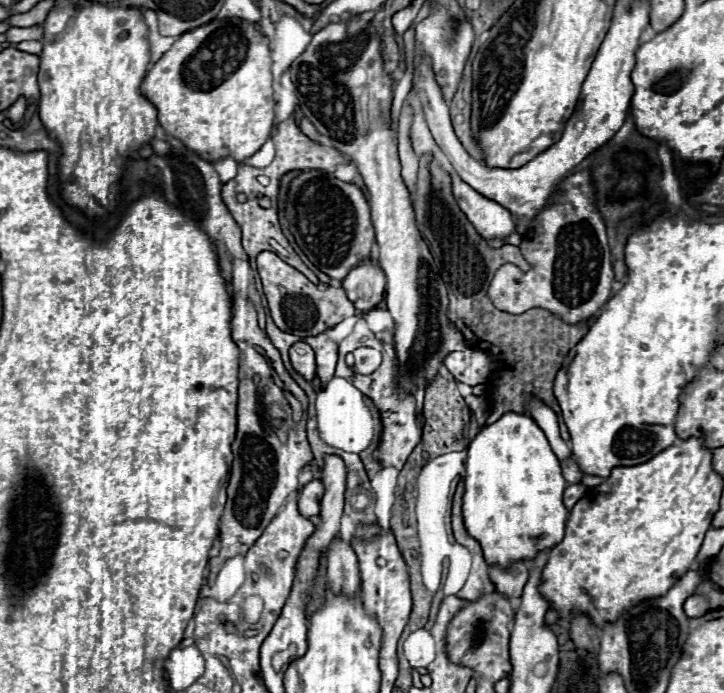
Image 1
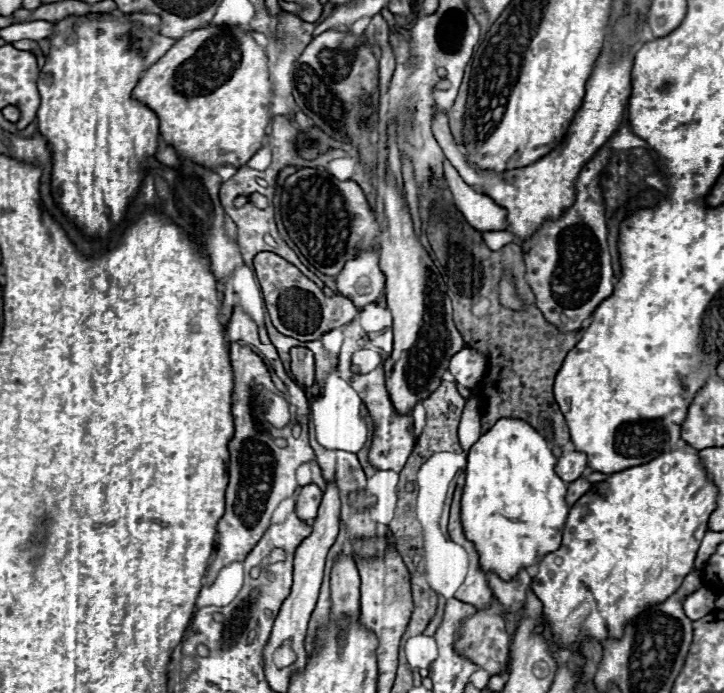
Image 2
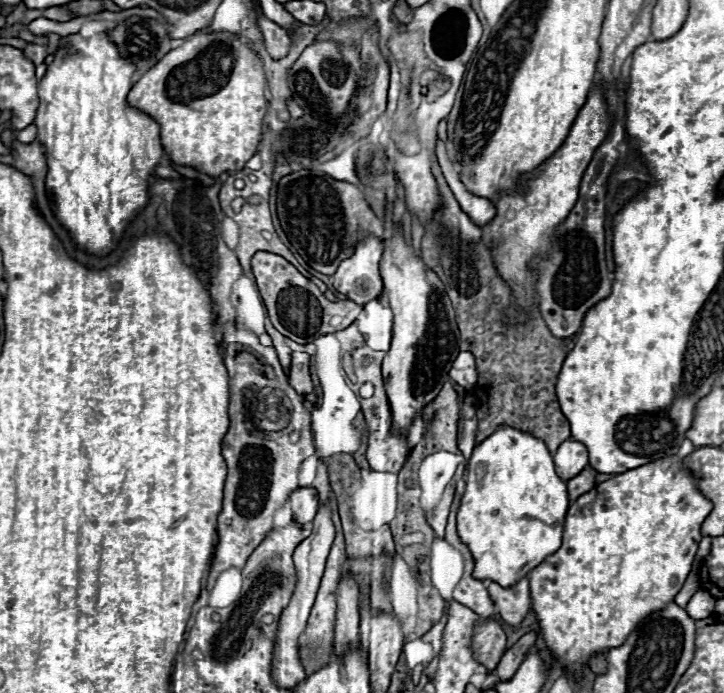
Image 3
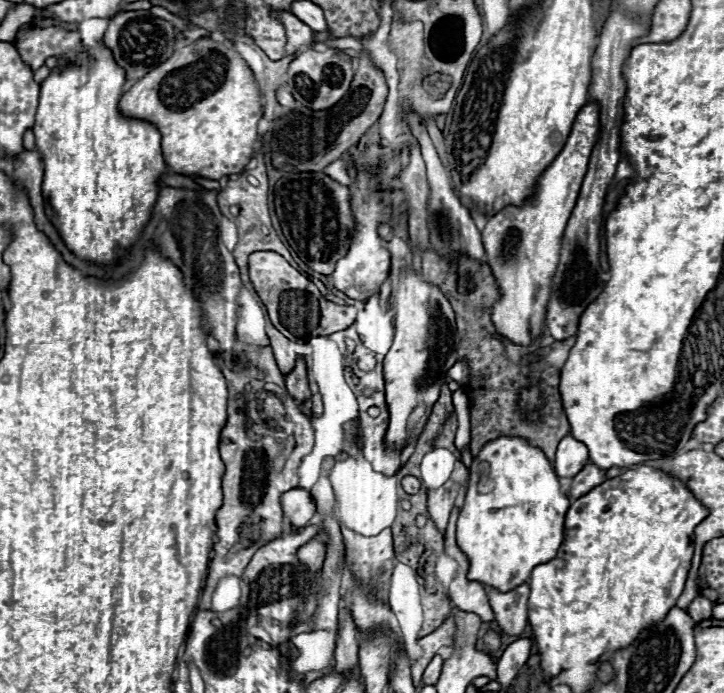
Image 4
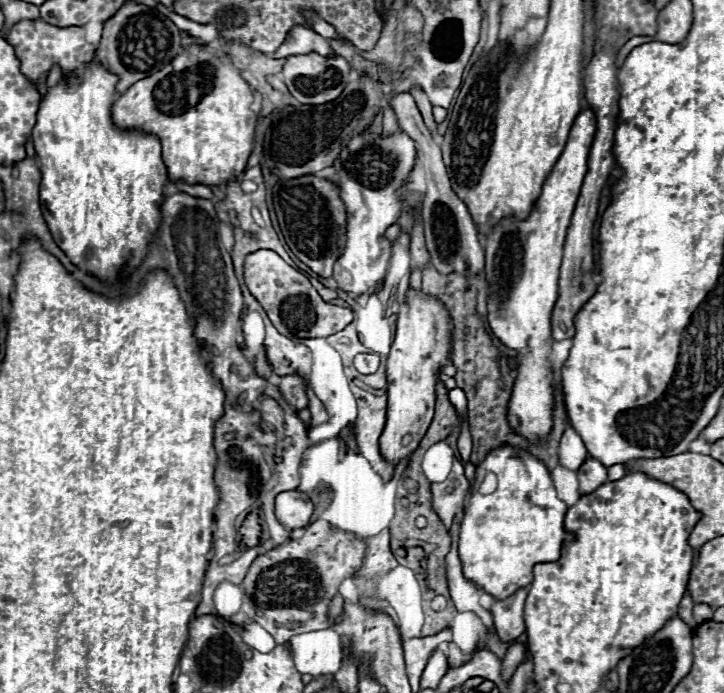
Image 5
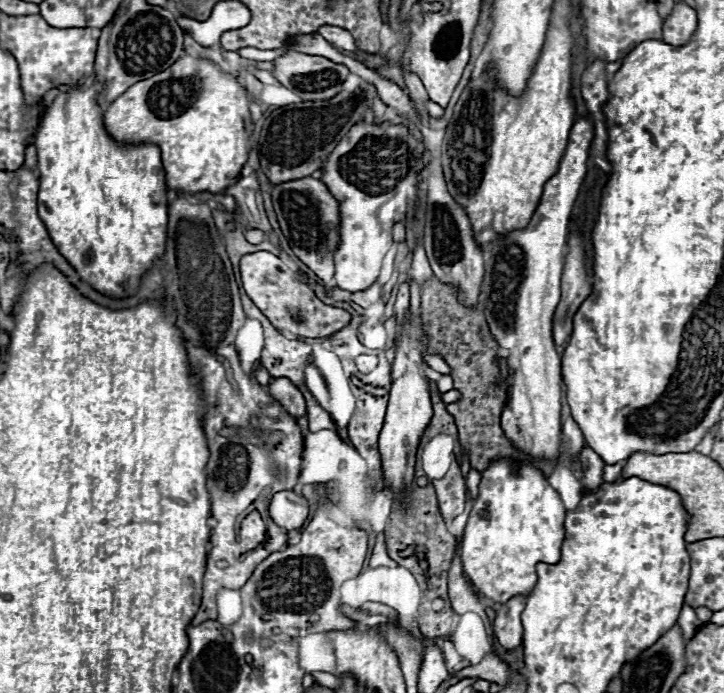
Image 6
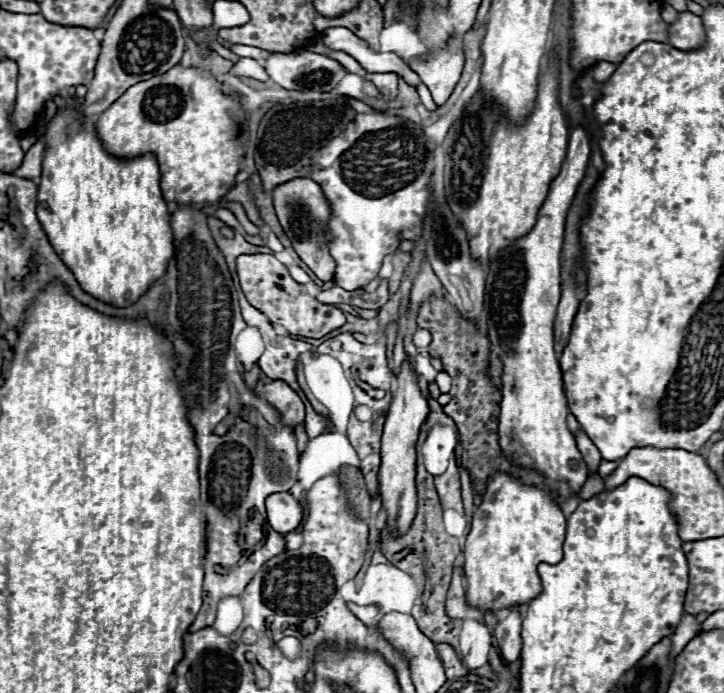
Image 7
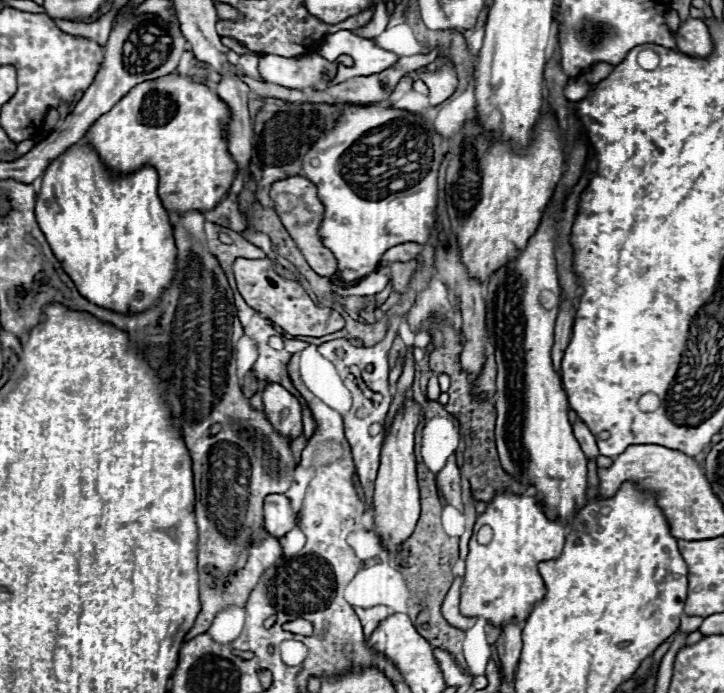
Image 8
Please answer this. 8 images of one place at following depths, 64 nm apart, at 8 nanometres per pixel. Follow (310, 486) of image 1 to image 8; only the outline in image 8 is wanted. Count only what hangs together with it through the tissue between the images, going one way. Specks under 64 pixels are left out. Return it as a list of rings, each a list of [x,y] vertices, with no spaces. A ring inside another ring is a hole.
[[[270,494],[264,498],[264,528],[282,538],[296,526],[296,514],[292,512],[292,504],[284,494]]]

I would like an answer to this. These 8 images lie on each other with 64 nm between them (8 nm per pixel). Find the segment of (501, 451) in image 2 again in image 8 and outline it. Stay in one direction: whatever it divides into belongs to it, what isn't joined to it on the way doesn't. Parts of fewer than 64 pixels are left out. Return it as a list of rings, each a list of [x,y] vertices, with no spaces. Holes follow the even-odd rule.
[[[510,490],[494,494],[486,504],[486,510],[476,520],[476,528],[484,524],[488,524],[494,534],[488,544],[478,544],[476,534],[470,538],[460,610],[464,616],[482,616],[496,626],[504,626],[512,618],[524,624],[532,606],[546,596],[538,564],[542,560],[556,560],[562,554],[566,524],[548,520],[538,496],[520,496]]]

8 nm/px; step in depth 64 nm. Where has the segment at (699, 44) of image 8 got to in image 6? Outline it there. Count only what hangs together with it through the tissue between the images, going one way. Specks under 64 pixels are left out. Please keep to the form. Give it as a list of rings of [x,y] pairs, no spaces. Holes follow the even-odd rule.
[[[676,2],[670,16],[662,20],[662,40],[672,46],[684,46],[698,24],[696,10],[690,8],[686,2]]]

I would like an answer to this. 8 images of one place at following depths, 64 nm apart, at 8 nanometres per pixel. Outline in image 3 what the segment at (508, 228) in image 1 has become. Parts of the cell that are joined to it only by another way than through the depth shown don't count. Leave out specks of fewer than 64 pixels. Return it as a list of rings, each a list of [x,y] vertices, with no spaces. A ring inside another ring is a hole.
[[[444,148],[444,160],[438,152],[438,164],[442,168],[442,174],[444,174],[450,190],[454,192],[458,204],[462,204],[462,210],[470,216],[470,220],[474,220],[474,224],[478,224],[480,228],[490,224],[490,220],[494,220],[494,216],[496,216],[496,206],[490,200],[482,200],[480,196],[474,196],[472,192],[466,190],[466,186],[462,184],[458,172],[454,170],[452,162],[446,156],[446,148]]]

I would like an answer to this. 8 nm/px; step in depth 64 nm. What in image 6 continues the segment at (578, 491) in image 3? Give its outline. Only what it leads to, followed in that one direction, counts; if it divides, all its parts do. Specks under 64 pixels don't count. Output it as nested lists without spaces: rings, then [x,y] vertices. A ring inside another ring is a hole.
[[[588,446],[582,450],[580,454],[580,462],[582,462],[582,486],[586,490],[596,490],[604,480],[602,480],[602,474],[604,474],[604,462],[602,458],[590,450]]]

